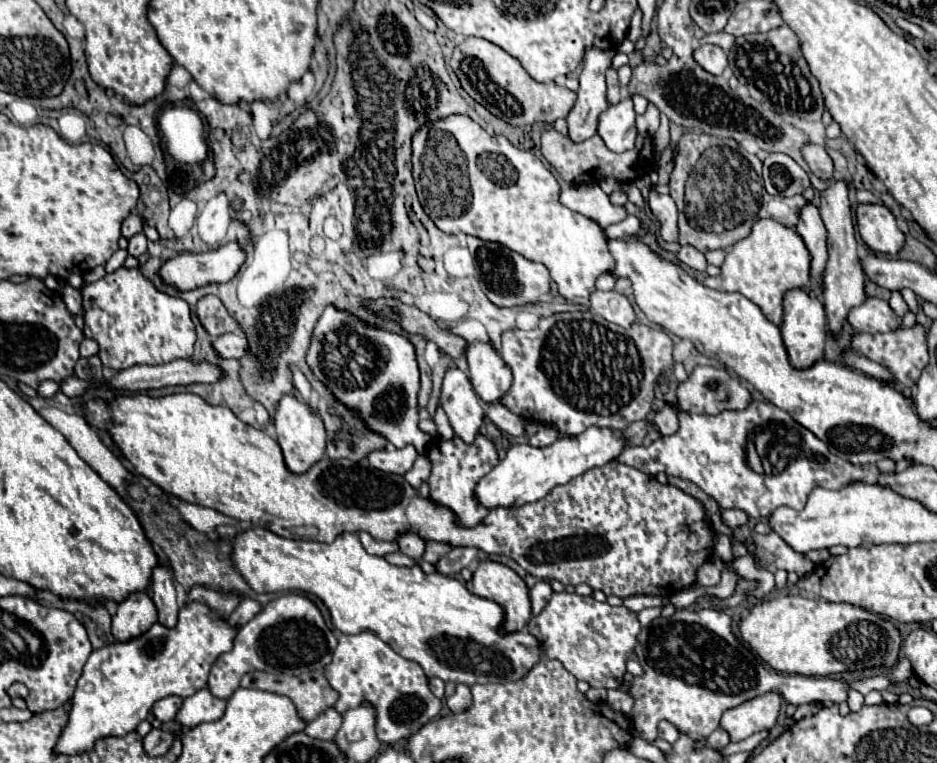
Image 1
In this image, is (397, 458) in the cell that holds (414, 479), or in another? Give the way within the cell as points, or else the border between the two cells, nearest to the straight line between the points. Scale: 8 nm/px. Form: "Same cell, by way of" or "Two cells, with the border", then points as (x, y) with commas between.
Two cells, with the border (404, 476), (412, 468), (412, 465), (416, 462), (416, 459), (418, 459), (418, 457), (421, 455)

